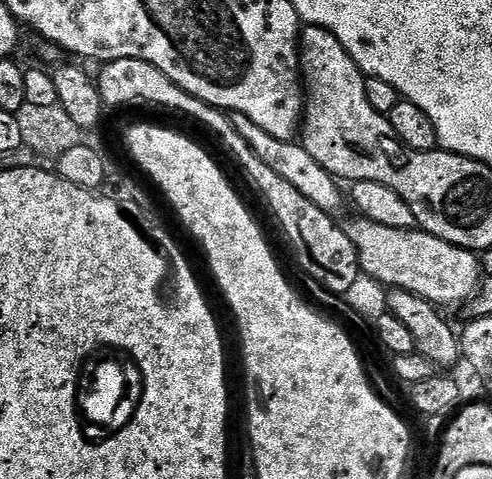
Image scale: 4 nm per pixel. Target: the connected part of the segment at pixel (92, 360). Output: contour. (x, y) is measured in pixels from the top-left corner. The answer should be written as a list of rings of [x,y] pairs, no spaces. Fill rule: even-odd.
[[[111,342],[93,346],[76,361],[76,369],[72,369],[72,417],[76,417],[80,441],[99,448],[108,441],[115,441],[116,437],[131,433],[146,393],[147,374],[133,346],[112,345]]]

